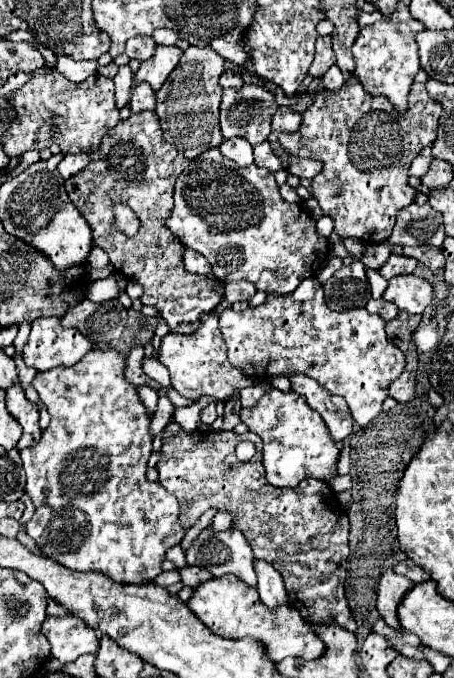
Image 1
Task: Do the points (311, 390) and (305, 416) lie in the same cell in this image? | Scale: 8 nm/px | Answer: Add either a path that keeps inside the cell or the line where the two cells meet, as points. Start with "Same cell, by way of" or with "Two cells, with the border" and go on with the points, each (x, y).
Two cells, with the border (292, 390), (305, 397), (309, 407), (319, 413), (327, 424), (331, 439), (334, 439), (336, 442)

